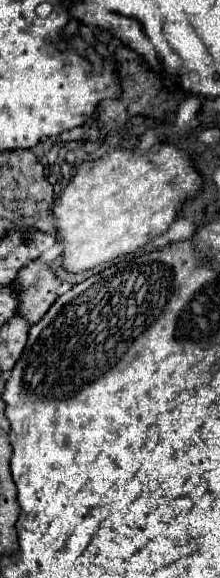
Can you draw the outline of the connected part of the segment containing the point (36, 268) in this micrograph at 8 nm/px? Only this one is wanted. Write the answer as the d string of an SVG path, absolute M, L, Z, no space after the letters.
M34 259L28 267L24 267L16 283L20 285L20 307L18 313L28 319L30 325L38 323L50 305L56 301L56 291L62 285L62 279L52 271L50 263L42 263Z

